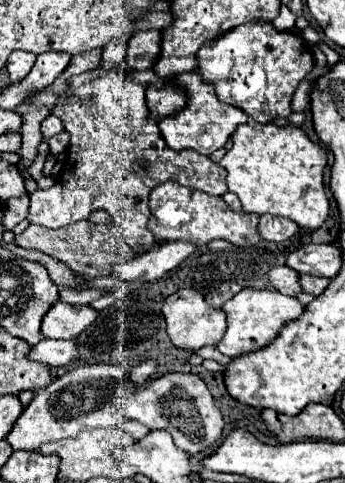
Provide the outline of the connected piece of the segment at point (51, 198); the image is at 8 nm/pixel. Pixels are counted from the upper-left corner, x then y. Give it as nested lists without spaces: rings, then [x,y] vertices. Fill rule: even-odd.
[[[102,62],[102,68],[110,72],[106,78],[92,80],[90,84],[76,90],[80,98],[86,98],[86,96],[92,98],[90,106],[84,106],[80,102],[70,102],[64,106],[56,106],[52,110],[52,114],[64,122],[64,130],[70,134],[70,146],[68,146],[66,164],[64,164],[62,174],[58,176],[58,182],[48,190],[36,190],[30,194],[28,220],[32,224],[44,226],[44,228],[62,228],[62,226],[88,218],[88,214],[94,210],[106,210],[114,218],[114,224],[122,228],[124,242],[132,250],[140,250],[140,248],[146,248],[156,242],[152,232],[146,228],[146,222],[150,218],[148,194],[154,186],[172,180],[172,182],[190,186],[194,190],[202,190],[212,196],[222,196],[228,190],[226,188],[226,170],[222,170],[222,166],[212,162],[210,156],[198,154],[194,150],[180,150],[180,152],[170,150],[158,132],[156,120],[152,120],[148,114],[148,106],[146,106],[146,98],[144,98],[146,88],[132,82],[126,76],[126,72],[128,72],[126,64]]]

